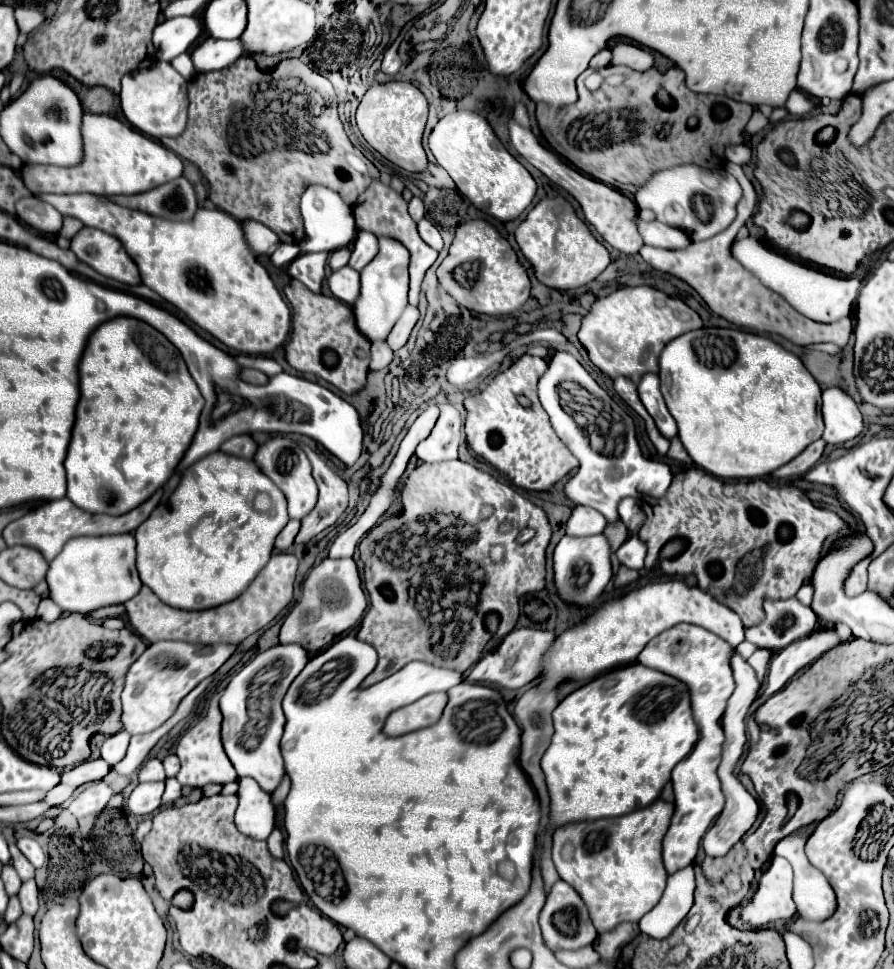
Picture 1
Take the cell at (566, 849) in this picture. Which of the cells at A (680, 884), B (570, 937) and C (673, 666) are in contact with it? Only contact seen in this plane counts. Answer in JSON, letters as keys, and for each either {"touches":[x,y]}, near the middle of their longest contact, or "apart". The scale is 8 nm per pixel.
{"A":{"touches":[657,903]},"B":{"touches":[583,902]},"C":{"touches":[662,840]}}

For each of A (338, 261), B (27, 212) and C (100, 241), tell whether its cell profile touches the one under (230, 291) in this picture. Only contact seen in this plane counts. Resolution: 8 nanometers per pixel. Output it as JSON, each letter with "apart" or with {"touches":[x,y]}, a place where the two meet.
{"A":"apart","B":{"touches":[50,204]},"C":{"touches":[122,247]}}

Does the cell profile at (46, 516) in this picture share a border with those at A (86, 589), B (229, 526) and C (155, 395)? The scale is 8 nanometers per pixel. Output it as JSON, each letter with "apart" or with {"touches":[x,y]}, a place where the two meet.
{"A":{"touches":[89,535]},"B":{"touches":[147,517]},"C":{"touches":[107,513]}}

